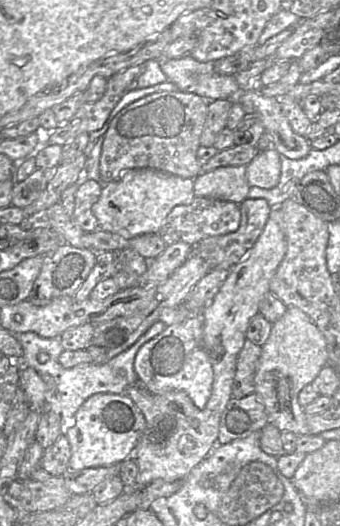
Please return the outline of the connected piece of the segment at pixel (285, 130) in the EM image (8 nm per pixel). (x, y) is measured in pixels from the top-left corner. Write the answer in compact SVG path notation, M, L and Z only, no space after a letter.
M249 89L240 97L240 103L247 113L253 113L259 118L270 136L272 147L280 155L298 160L309 154L312 149L310 142L305 136L293 131L276 97L267 97L258 89Z

